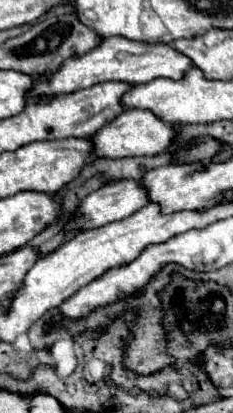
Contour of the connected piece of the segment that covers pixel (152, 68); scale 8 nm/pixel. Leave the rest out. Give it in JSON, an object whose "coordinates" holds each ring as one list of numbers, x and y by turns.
{"coordinates":[[107,37,97,49,91,53,85,53,83,57,73,57,71,61,65,61,53,75,39,77,39,81,33,87,33,97,39,95,65,95,73,93,77,89,85,89,103,81,127,81,133,85,141,85,159,77,167,79,183,79,187,69,193,67,193,61,183,55,181,51,173,49,165,43,143,43,143,41,131,41,125,37]]}

